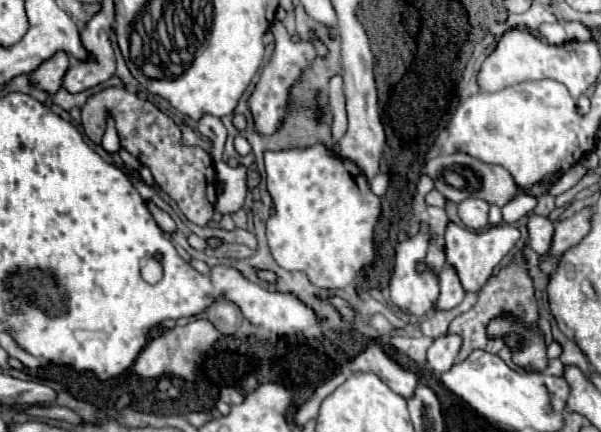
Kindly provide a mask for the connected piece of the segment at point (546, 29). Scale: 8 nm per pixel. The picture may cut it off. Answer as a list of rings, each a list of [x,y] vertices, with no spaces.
[[[542,23],[538,27],[538,31],[540,31],[542,37],[546,37],[546,41],[550,45],[562,45],[562,43],[566,43],[566,31],[564,31],[564,27],[560,23]]]

